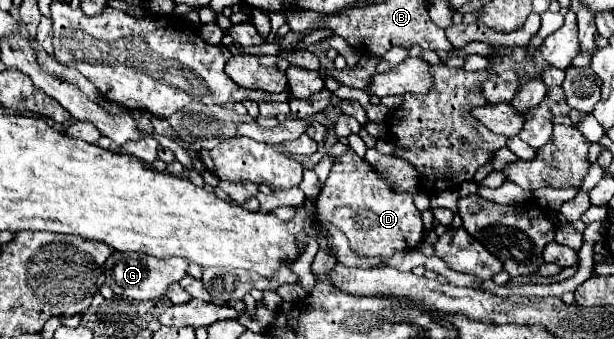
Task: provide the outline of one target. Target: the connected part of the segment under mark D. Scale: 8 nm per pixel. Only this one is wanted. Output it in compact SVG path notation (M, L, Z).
M351 150L335 158L325 188L317 202L317 220L331 222L349 240L349 246L359 256L391 256L395 252L413 250L423 242L421 212L415 208L409 194L393 192L373 168Z

